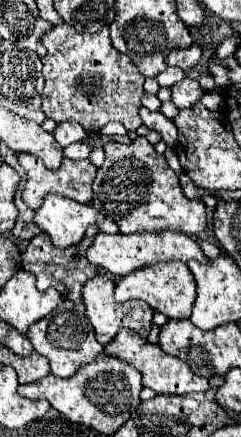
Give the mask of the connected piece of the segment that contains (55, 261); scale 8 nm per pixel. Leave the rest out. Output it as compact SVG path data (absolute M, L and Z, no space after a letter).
M90 227L86 231L86 237L82 243L74 245L74 247L66 247L66 249L58 249L52 245L48 233L40 233L36 237L30 239L28 247L22 253L22 267L30 273L36 275L38 279L38 289L46 291L50 287L54 287L56 291L60 291L60 295L72 303L82 303L82 287L88 279L92 279L98 273L98 265L92 265L86 259L86 251L94 241L94 235L98 233L98 227Z

